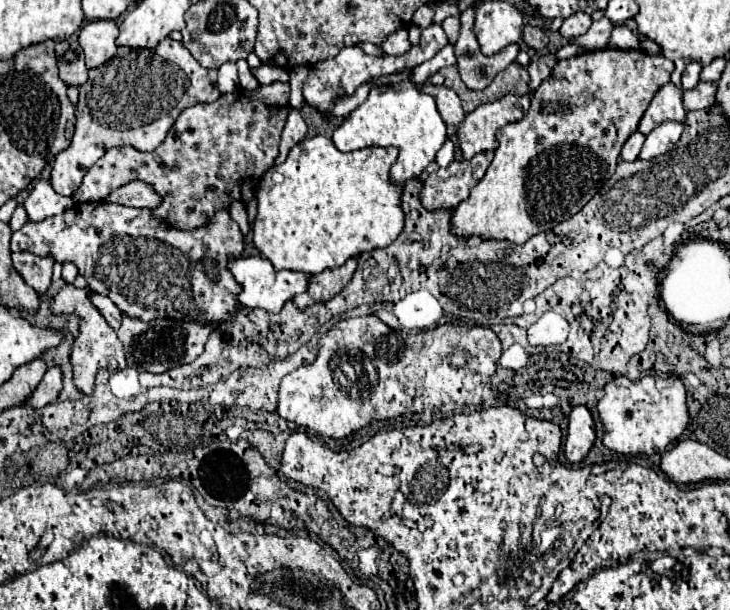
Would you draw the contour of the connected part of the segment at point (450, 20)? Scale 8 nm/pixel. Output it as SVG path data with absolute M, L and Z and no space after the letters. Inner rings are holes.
M447 17L447 19L441 23L441 27L445 29L449 43L453 45L453 43L457 41L457 35L459 35L459 17Z

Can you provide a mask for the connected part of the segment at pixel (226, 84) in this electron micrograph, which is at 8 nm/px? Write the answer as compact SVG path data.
M223 63L219 67L217 87L221 93L235 93L239 89L239 77L237 77L237 65L235 63Z

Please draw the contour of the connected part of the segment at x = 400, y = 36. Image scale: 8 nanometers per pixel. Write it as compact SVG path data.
M406 28L397 29L391 35L387 35L379 47L385 51L387 55L399 56L406 53L411 48L408 39L408 30Z

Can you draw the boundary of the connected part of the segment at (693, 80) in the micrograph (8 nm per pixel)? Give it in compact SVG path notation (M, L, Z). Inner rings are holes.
M691 61L691 63L685 67L683 77L681 77L681 85L683 85L683 89L693 89L693 87L697 87L701 69L703 69L703 65L699 65L697 61Z

